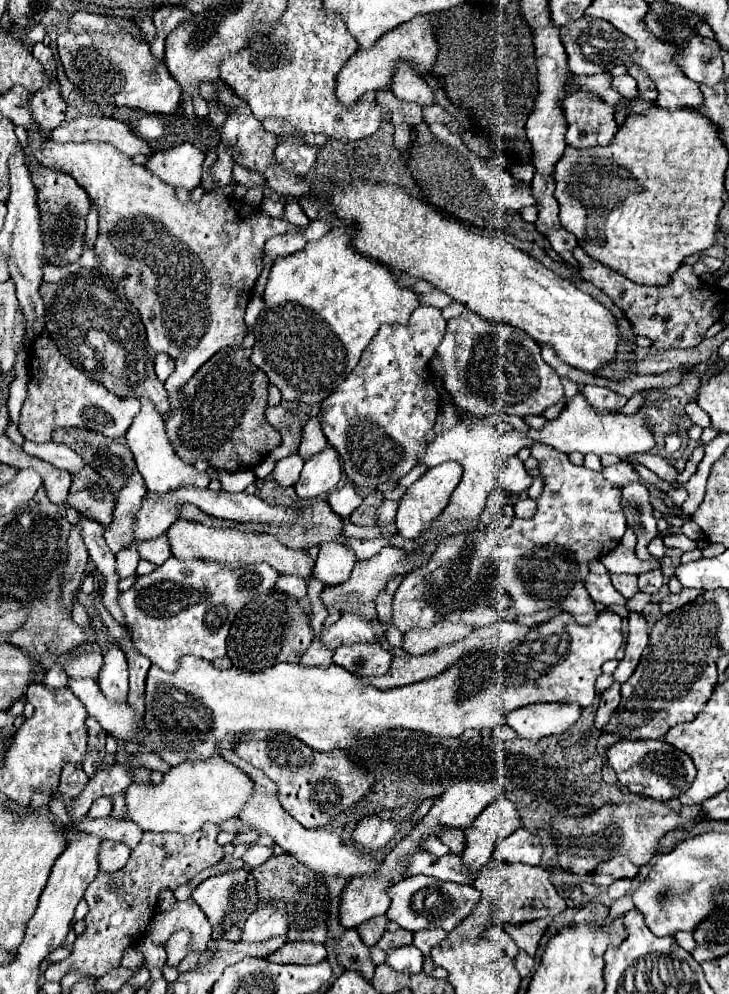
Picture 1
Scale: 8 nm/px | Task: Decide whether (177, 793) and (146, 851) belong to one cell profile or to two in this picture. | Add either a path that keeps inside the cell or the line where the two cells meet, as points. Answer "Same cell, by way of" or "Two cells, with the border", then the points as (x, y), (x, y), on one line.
Two cells, with the border (144, 831), (191, 835), (195, 832), (198, 832), (206, 823), (217, 823), (218, 825), (220, 825)

